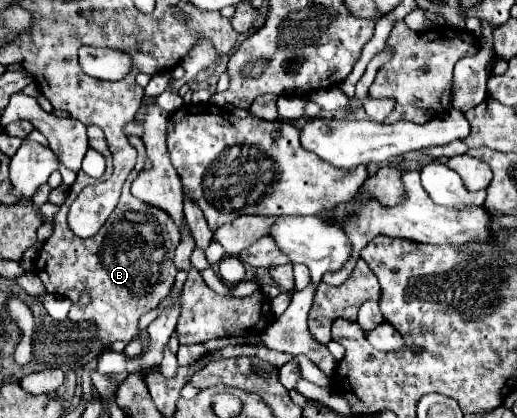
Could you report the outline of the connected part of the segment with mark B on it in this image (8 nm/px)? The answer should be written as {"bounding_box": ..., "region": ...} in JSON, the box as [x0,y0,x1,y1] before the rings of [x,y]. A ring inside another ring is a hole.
{"bounding_box":[35,136,181,326],"region":[[[129,136],[129,144],[139,152],[137,166],[129,174],[129,180],[125,180],[121,200],[105,226],[95,236],[85,240],[71,232],[67,224],[67,212],[79,194],[81,184],[85,184],[85,180],[79,178],[69,188],[65,204],[53,216],[53,234],[47,238],[35,260],[35,272],[39,274],[45,292],[65,296],[73,302],[69,310],[71,322],[85,322],[85,318],[89,318],[89,322],[97,326],[137,324],[141,314],[157,308],[175,284],[177,268],[173,264],[173,252],[181,234],[177,232],[177,224],[169,220],[167,212],[153,208],[151,204],[145,204],[131,194],[131,182],[145,164],[145,146],[139,136]],[[83,290],[91,296],[91,304],[87,308],[77,306],[79,294]]]}

